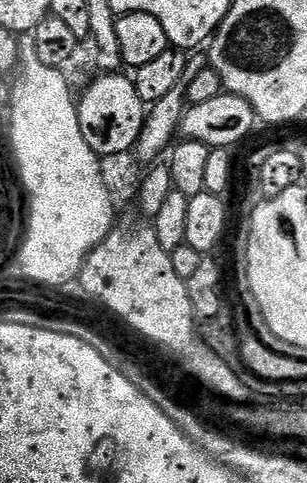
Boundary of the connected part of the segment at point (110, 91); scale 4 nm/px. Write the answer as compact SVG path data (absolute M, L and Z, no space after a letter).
M100 74L97 77L97 80L85 90L84 97L81 95L78 100L78 122L82 126L82 138L86 138L86 146L90 146L90 150L94 150L99 157L119 154L122 151L131 152L142 134L146 105L139 97L132 78L126 78L124 74Z

